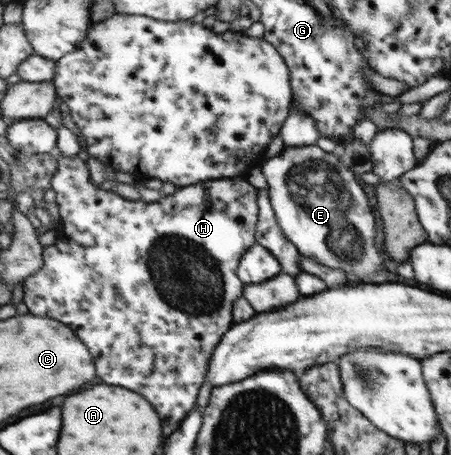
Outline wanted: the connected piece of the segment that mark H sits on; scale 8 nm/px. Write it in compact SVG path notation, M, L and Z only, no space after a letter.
M56 148L55 151L58 160L58 171L57 174L54 174L52 183L53 190L56 193L55 202L57 203L59 208L59 215L62 216L63 220L63 232L65 232L65 236L69 238L71 246L75 246L75 248L77 248L77 246L81 246L81 248L85 248L85 250L89 250L89 248L91 248L91 256L95 256L93 252L95 252L95 250L99 250L99 254L95 256L95 262L97 262L97 264L101 264L101 266L105 266L105 268L75 268L75 270L71 270L71 272L69 272L71 276L59 276L59 280L57 280L57 282L59 282L59 284L63 284L63 286L67 284L67 286L71 286L71 288L73 288L73 286L79 286L79 290L81 290L81 292L79 292L79 290L77 290L77 292L53 292L53 290L51 290L51 286L49 286L49 268L47 268L47 264L45 264L43 268L39 269L39 272L37 272L37 274L33 274L29 276L29 278L26 278L24 280L24 304L27 306L29 312L33 314L49 316L51 318L56 318L57 320L64 322L67 326L70 326L69 328L71 328L71 330L73 330L73 332L75 332L77 336L80 336L83 339L85 341L85 344L92 350L93 356L96 359L98 377L102 380L103 383L115 386L119 385L128 388L129 390L137 391L139 394L142 394L145 396L145 398L149 399L149 402L153 404L153 407L156 407L156 413L158 414L158 417L161 418L162 430L166 434L164 436L164 438L166 439L167 435L171 434L173 430L175 430L179 426L180 422L183 421L184 416L189 412L189 410L192 409L192 406L195 404L196 397L200 392L200 386L203 385L205 381L205 373L207 372L207 363L209 357L211 356L213 350L216 349L217 343L220 342L221 336L223 336L223 334L225 334L225 332L229 330L230 326L234 324L234 322L232 321L232 308L236 298L242 296L243 286L245 285L240 281L240 278L237 278L236 268L240 262L241 256L243 256L245 252L245 249L248 249L251 245L256 244L255 228L256 222L259 220L259 205L256 202L256 188L253 187L252 184L249 183L244 177L231 179L213 179L209 181L199 181L196 182L196 184L190 186L177 187L172 196L162 195L162 198L155 202L131 201L126 200L125 198L123 198L123 196L119 196L119 194L116 194L114 190L105 192L105 190L101 190L101 188L95 186L95 184L93 184L94 182L91 176L90 168L88 167L86 160L83 160L83 158L79 158L79 156L65 156L60 152L59 148Z

